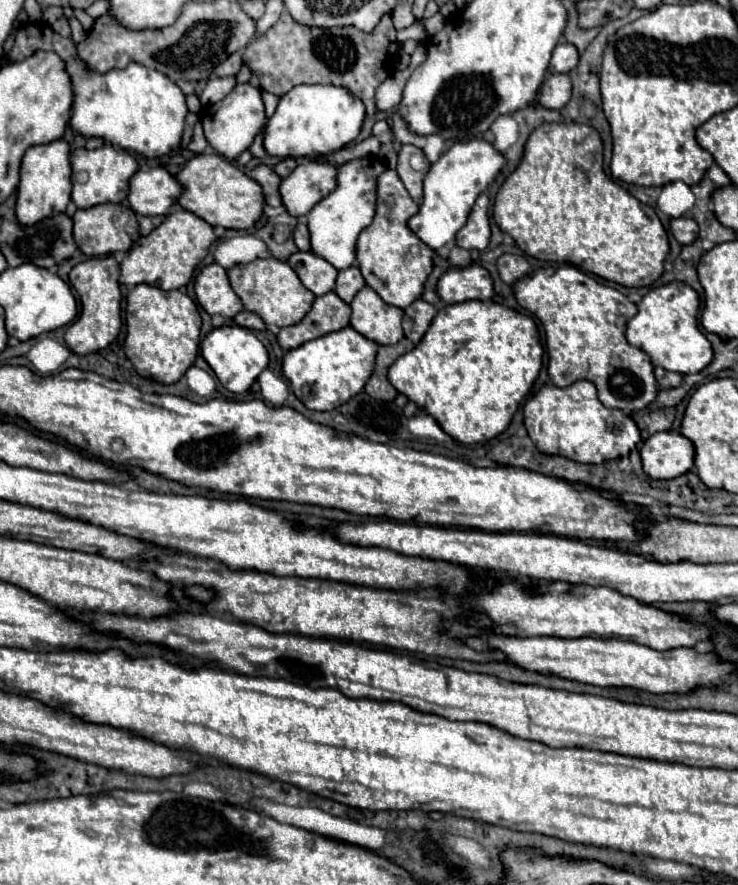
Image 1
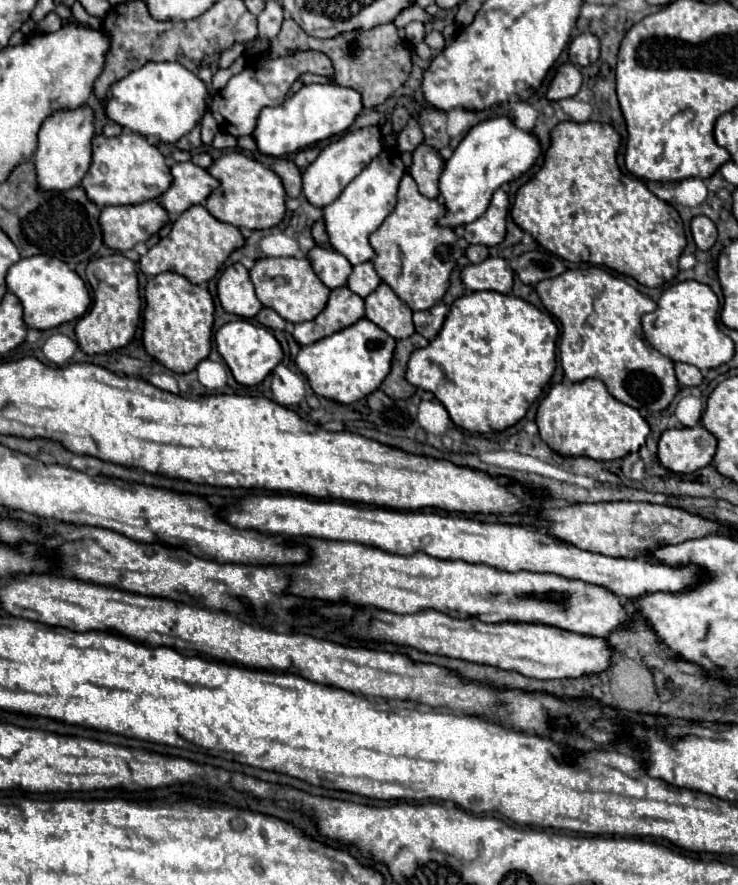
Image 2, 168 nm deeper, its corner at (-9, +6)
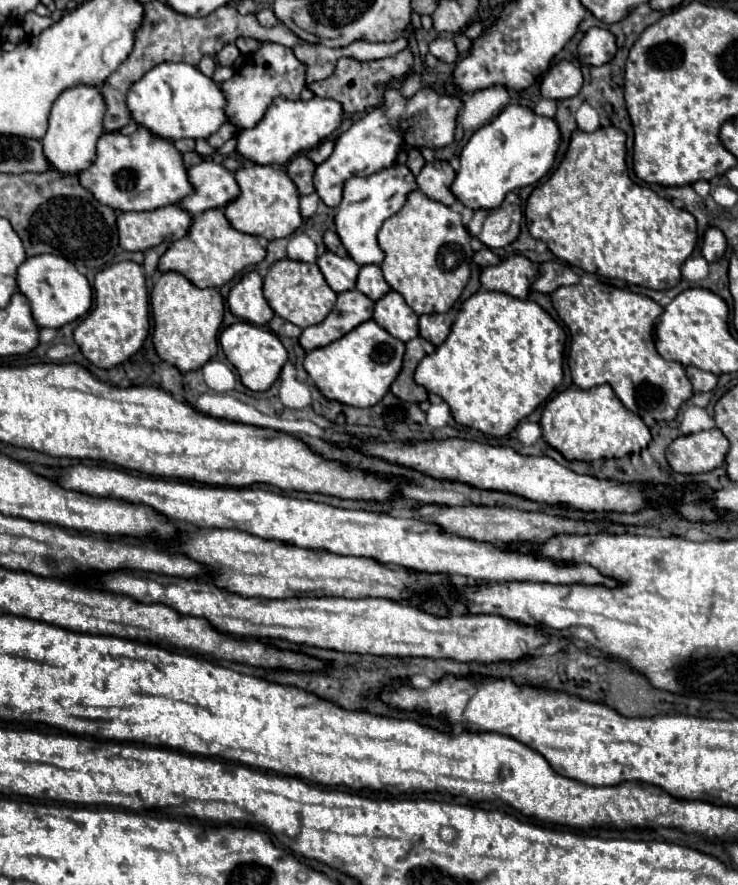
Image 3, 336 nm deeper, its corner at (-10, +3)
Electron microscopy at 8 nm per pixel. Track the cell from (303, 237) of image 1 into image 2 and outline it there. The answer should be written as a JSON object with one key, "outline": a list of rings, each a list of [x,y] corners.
{"outline":[[[318,220],[318,222],[312,226],[312,238],[314,238],[314,242],[316,242],[318,246],[328,246],[328,244],[330,244],[322,220]]]}

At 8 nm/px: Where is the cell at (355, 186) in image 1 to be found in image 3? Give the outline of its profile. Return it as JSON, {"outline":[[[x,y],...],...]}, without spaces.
{"outline":[[[393,165],[369,177],[351,177],[345,181],[343,201],[339,203],[335,215],[335,227],[347,253],[357,265],[369,265],[369,263],[379,265],[383,261],[385,253],[377,243],[377,231],[381,229],[385,219],[395,215],[405,205],[407,195],[415,189],[417,189],[415,177],[405,165]]]}

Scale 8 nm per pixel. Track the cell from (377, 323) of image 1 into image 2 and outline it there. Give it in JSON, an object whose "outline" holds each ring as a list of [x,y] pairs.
{"outline":[[[380,284],[370,296],[366,296],[366,318],[378,328],[386,330],[392,338],[402,340],[414,334],[412,310],[394,294],[388,284]]]}

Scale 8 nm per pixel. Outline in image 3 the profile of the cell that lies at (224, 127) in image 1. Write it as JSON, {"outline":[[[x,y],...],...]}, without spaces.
{"outline":[[[263,41],[259,49],[251,55],[249,63],[237,69],[229,81],[221,83],[221,89],[227,97],[225,111],[229,121],[235,123],[239,129],[251,129],[263,119],[267,107],[275,97],[299,99],[301,91],[305,89],[305,71],[307,71],[305,63],[301,63],[295,57],[293,49],[279,43]]]}

